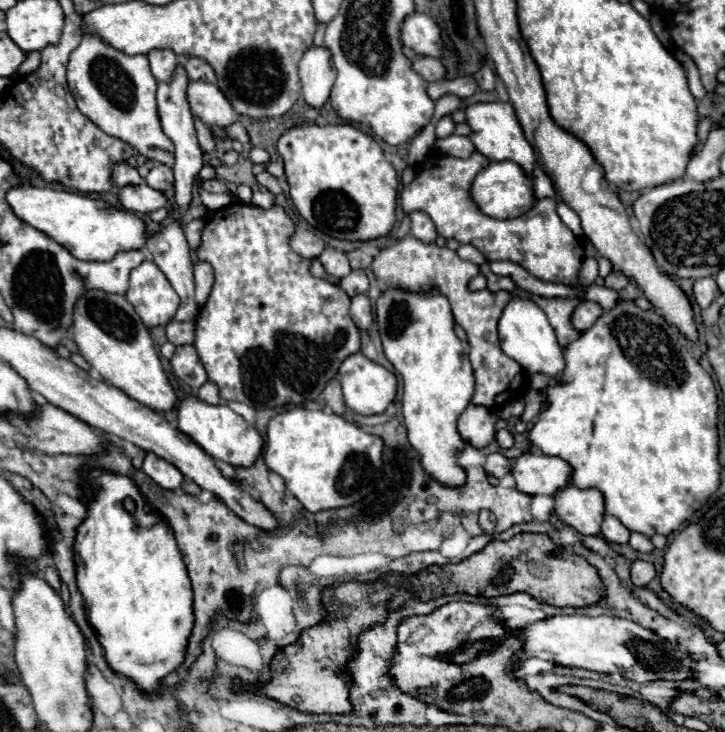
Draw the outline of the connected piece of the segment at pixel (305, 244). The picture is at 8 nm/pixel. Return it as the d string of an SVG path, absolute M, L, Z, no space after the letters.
M298 230L292 238L290 238L290 246L296 254L304 256L304 258L318 258L322 254L322 250L326 248L324 240L320 236L316 236L310 230Z

